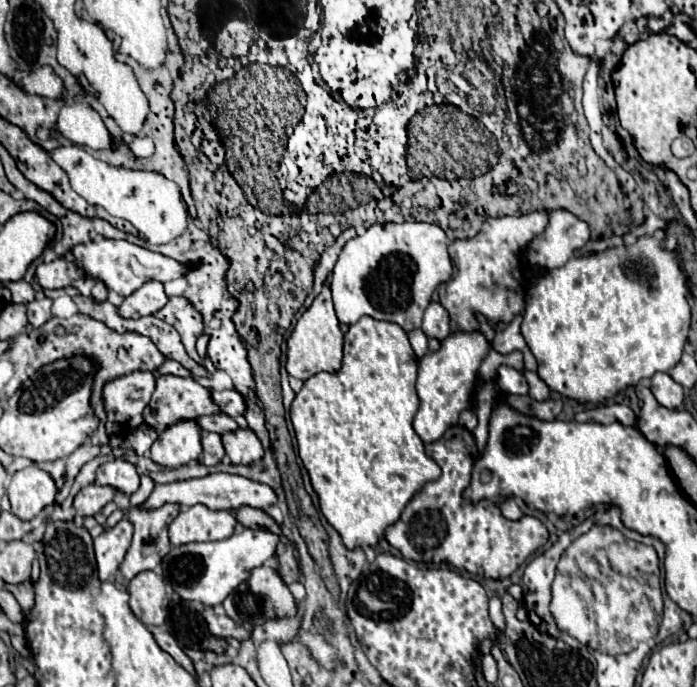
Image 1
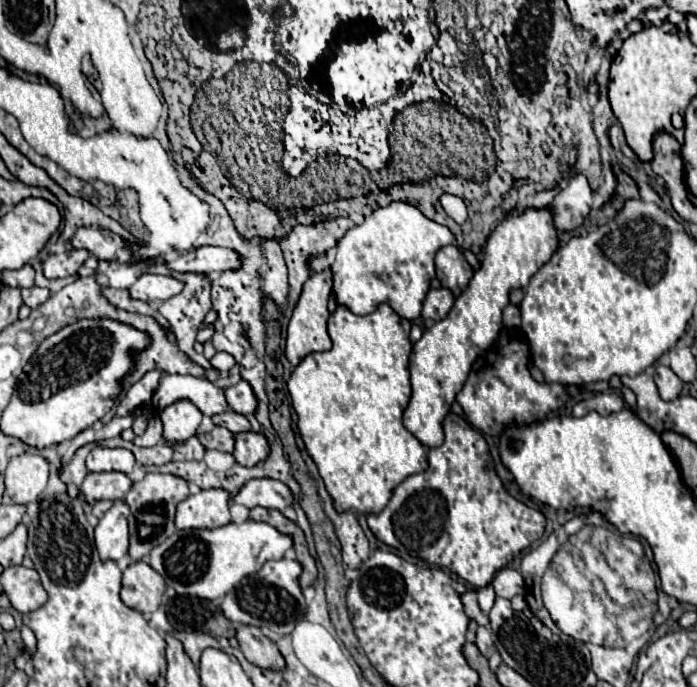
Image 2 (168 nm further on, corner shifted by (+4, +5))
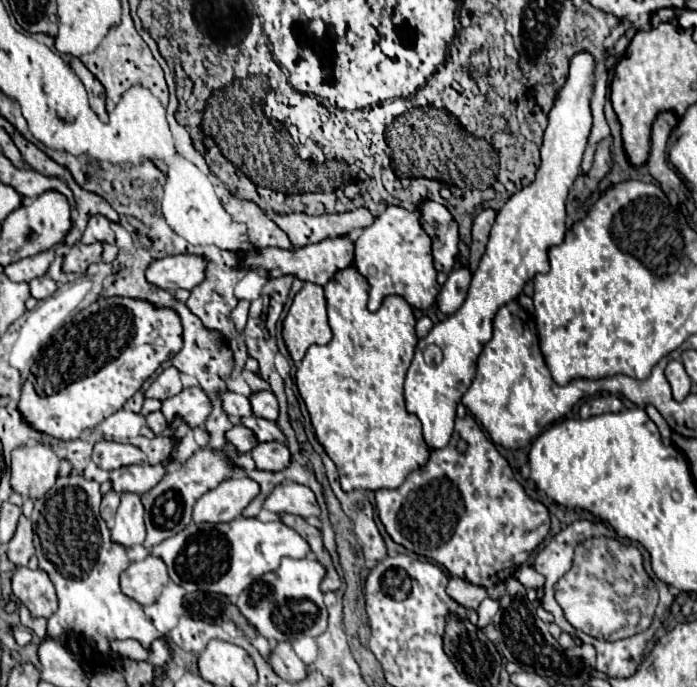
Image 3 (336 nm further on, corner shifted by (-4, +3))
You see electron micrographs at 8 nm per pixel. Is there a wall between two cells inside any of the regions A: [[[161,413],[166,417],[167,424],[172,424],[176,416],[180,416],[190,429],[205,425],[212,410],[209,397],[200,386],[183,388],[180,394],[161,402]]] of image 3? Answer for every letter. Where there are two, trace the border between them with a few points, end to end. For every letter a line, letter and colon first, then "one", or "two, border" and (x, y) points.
A: one

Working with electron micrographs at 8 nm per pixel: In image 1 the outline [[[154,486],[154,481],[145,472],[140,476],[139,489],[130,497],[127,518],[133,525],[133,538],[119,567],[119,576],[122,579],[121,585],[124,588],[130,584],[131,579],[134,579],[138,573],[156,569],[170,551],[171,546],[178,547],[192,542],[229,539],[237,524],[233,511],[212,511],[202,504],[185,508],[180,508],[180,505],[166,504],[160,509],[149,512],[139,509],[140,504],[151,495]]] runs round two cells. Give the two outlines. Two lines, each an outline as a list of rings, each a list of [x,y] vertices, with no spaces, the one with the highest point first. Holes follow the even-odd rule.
[[[145,472],[140,476],[139,489],[130,497],[127,518],[130,520],[130,524],[133,525],[133,538],[123,562],[119,567],[119,576],[122,579],[121,585],[124,588],[130,584],[131,579],[134,579],[138,573],[156,569],[171,548],[169,525],[172,524],[172,521],[174,521],[178,513],[180,513],[180,505],[166,504],[166,506],[162,506],[160,509],[151,510],[149,512],[139,509],[140,504],[146,501],[147,497],[151,495],[154,486],[154,481],[152,481],[150,476]]]
[[[202,504],[181,508],[169,525],[171,546],[229,539],[237,521],[233,511],[212,511]]]

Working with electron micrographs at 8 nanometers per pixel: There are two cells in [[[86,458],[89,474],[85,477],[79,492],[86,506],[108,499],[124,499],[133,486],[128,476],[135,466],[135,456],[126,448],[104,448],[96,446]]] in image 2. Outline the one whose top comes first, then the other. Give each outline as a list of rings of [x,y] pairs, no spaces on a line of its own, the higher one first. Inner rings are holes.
[[[96,446],[86,458],[89,472],[124,472],[130,474],[135,466],[135,456],[126,448],[104,448]]]
[[[89,472],[85,477],[79,492],[85,499],[86,506],[108,499],[116,501],[124,499],[133,486],[130,476],[124,472]]]

